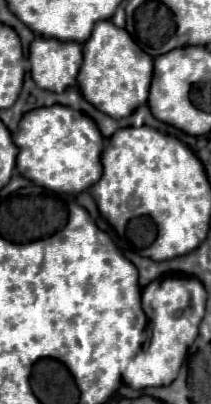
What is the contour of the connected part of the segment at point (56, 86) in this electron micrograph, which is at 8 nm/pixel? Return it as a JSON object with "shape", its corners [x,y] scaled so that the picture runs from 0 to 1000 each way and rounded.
{"shape":[[[171,89],[142,109],[142,178],[161,203],[246,228],[303,228],[360,203],[389,158],[389,114],[370,104],[284,104],[265,94]]]}

